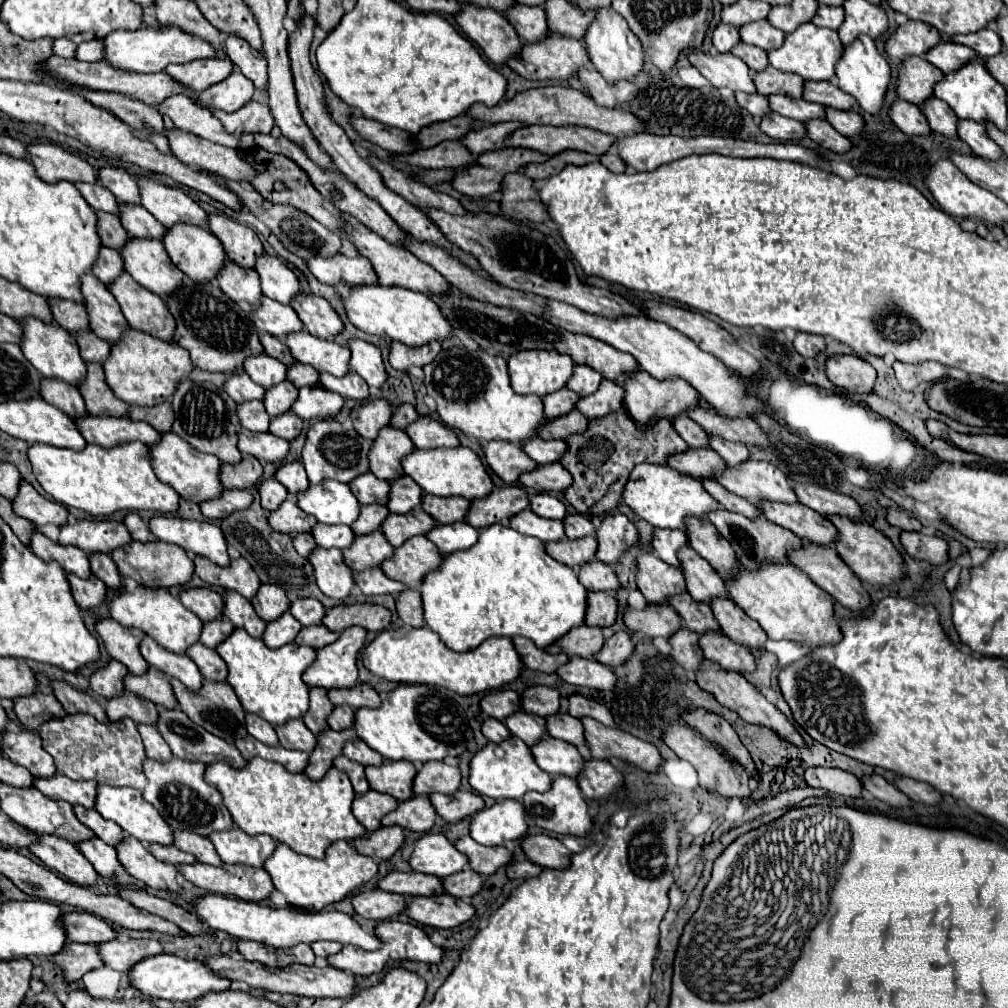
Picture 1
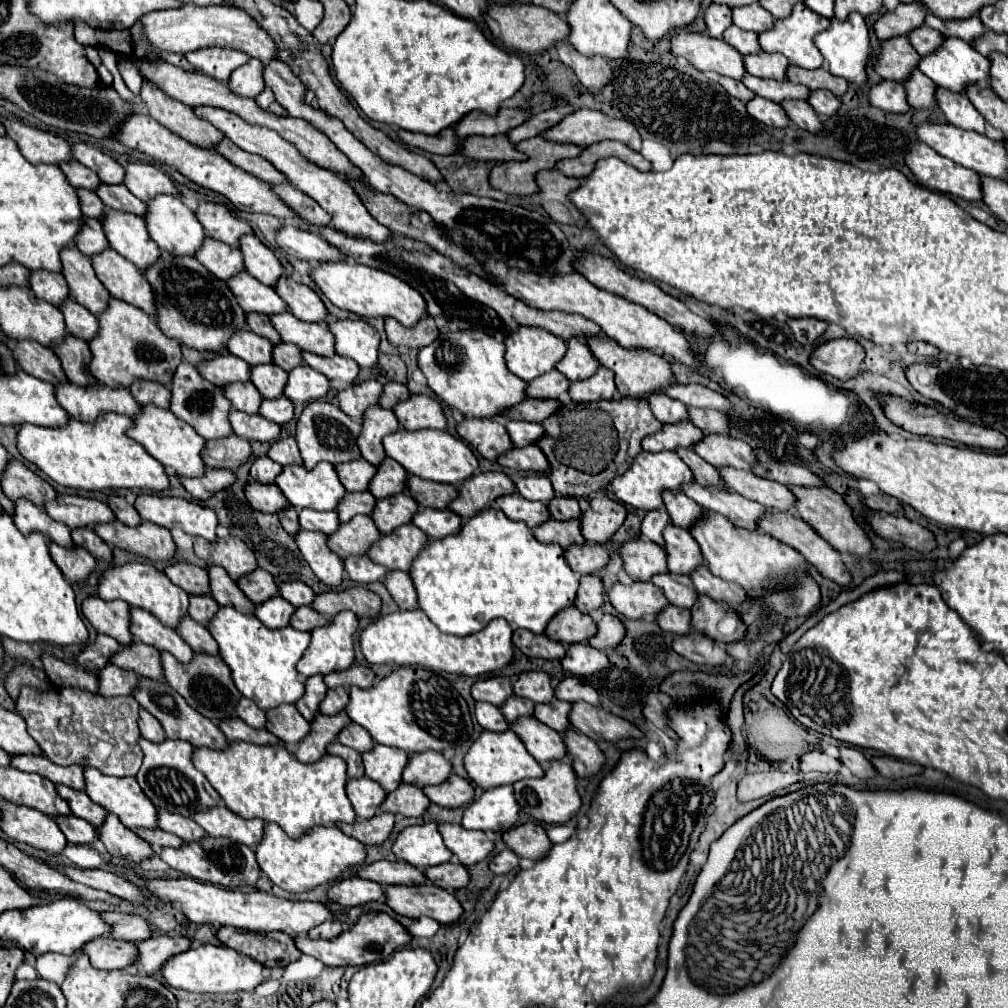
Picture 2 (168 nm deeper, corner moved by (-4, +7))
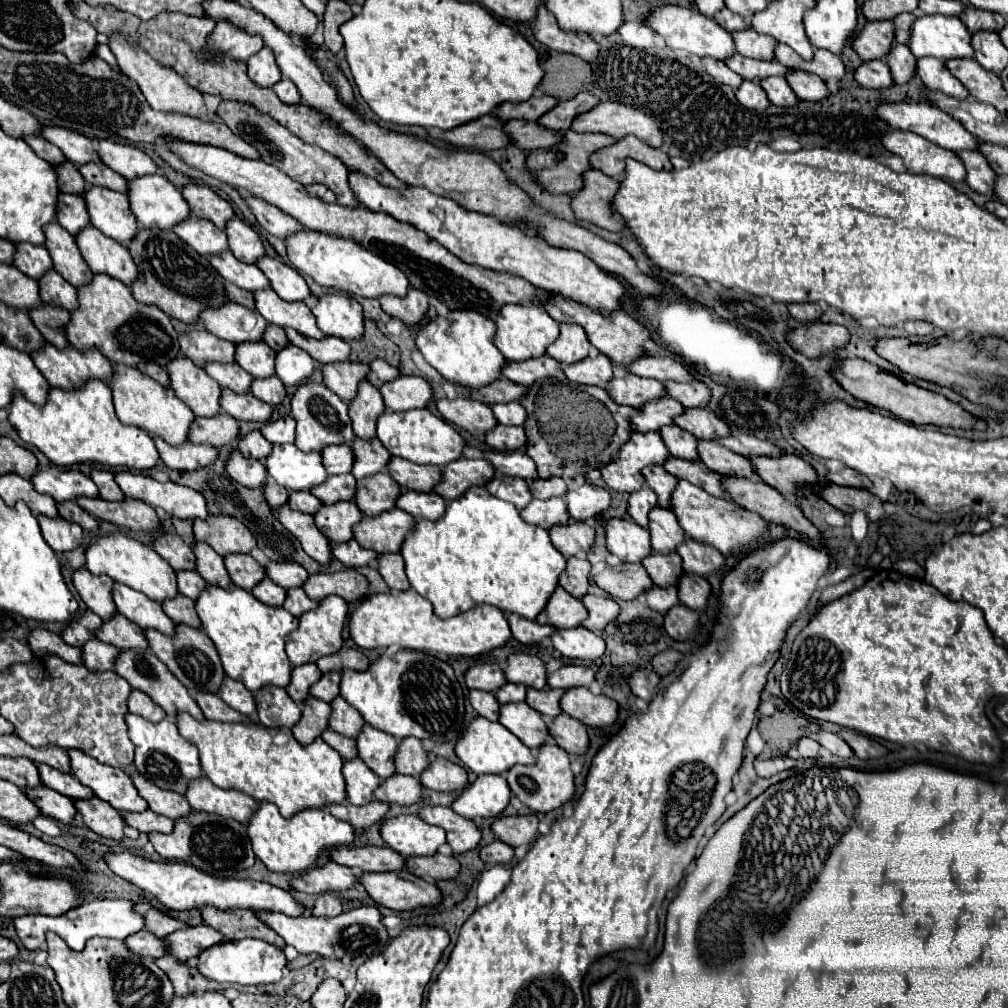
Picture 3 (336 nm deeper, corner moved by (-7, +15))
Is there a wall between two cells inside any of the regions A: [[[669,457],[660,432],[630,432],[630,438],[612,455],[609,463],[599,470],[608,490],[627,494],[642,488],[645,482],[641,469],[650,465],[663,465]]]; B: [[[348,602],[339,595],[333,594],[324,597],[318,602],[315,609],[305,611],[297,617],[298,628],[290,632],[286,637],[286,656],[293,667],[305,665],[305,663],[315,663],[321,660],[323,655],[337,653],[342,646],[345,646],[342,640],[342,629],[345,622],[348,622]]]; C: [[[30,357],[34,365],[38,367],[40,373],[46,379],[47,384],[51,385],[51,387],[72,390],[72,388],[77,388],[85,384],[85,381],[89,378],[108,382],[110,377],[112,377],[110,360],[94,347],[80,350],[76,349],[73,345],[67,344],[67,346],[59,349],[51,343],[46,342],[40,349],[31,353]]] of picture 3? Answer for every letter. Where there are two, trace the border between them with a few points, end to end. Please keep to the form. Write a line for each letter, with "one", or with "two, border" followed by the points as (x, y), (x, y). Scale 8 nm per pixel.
A: one
B: one
C: one

